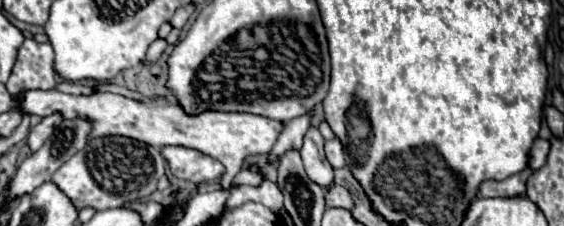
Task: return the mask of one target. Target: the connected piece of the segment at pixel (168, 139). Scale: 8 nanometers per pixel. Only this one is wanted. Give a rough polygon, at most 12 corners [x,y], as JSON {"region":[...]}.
{"region":[[29,91],[23,113],[85,117],[91,137],[197,149],[227,167],[273,149],[281,121],[165,99]]}

